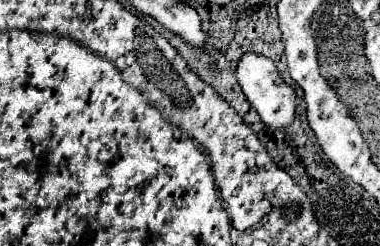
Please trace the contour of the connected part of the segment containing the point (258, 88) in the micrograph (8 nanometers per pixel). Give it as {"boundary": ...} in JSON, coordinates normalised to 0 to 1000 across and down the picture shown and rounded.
{"boundary":[[[671,215],[639,224],[639,240],[624,264],[624,329],[639,362],[639,378],[650,386],[655,419],[676,443],[687,492],[703,516],[745,524],[776,492],[776,443],[782,443],[776,362],[750,346],[750,329],[739,321],[739,305],[734,305],[734,289],[713,240],[692,232],[692,224],[671,224]]]}

